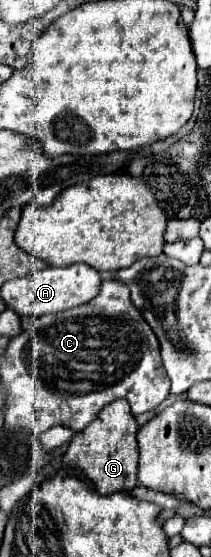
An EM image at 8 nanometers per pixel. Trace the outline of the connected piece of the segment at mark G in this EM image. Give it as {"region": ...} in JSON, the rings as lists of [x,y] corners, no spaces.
{"region":[[[117,400],[115,404],[105,406],[97,418],[87,424],[87,428],[73,436],[67,454],[61,460],[59,468],[71,468],[89,478],[95,490],[103,496],[129,492],[137,486],[137,424],[131,416],[129,402]]]}

